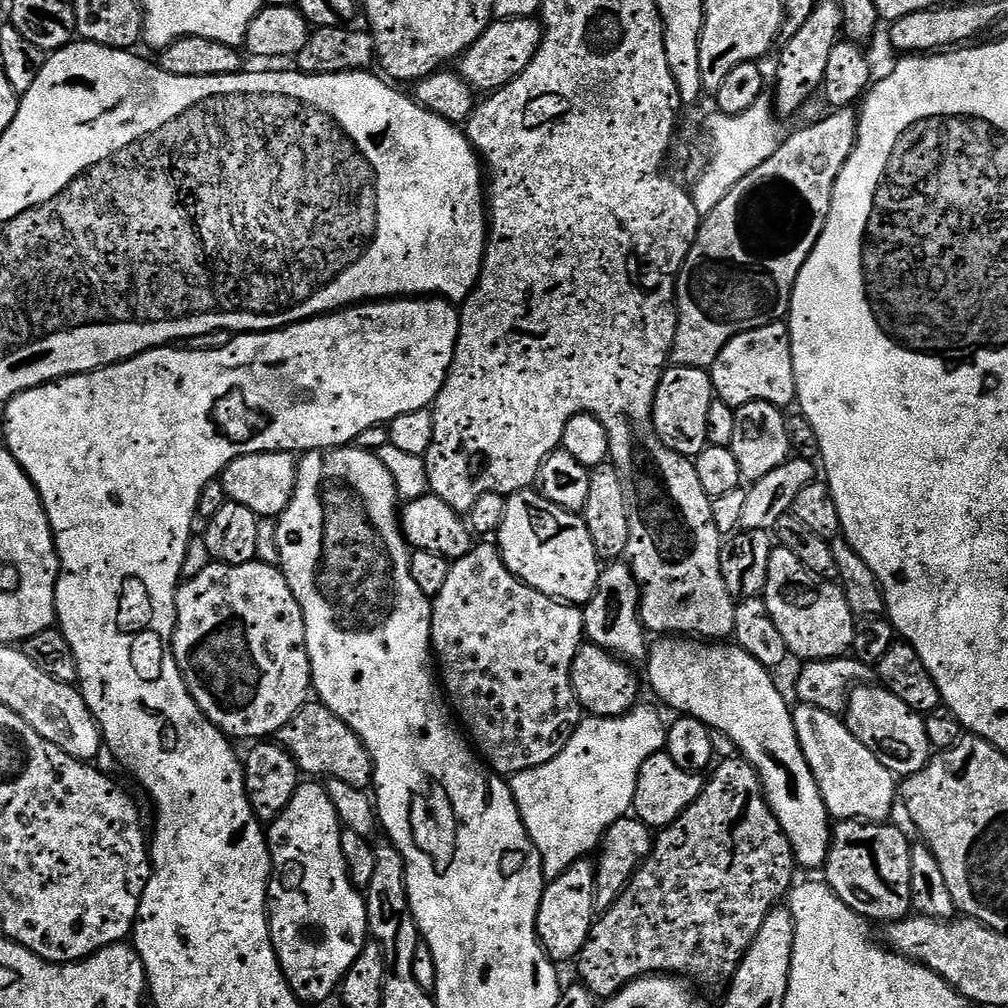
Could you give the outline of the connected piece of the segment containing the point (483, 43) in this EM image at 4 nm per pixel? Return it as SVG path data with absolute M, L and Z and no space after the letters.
M530 16L513 20L493 19L482 38L478 38L478 42L474 42L474 46L467 48L460 57L458 73L472 89L491 94L498 88L505 88L514 78L518 78L518 74L526 71L543 43L544 29L539 19Z

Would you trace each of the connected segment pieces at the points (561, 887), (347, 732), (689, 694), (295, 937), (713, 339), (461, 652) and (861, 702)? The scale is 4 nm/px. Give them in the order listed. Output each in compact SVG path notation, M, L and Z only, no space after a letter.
M585 858L574 862L570 870L566 870L558 878L547 881L544 893L538 906L536 919L536 937L548 959L575 961L580 955L582 946L586 946L586 938L590 934L596 912L596 865Z
M309 702L302 705L298 714L280 728L278 742L292 755L305 777L337 780L365 790L372 788L372 759L366 746L358 734L324 704Z
M660 638L657 644L655 641L649 647L647 664L648 680L658 699L665 700L676 714L693 716L712 731L726 734L726 738L736 744L739 755L749 760L754 770L759 772L764 796L790 842L797 865L801 869L823 869L828 860L828 847L832 844L833 825L830 823L818 782L796 737L792 721L793 709L788 708L779 686L772 681L773 673L763 668L753 656L746 654L744 648L728 642L705 642L700 638Z
M320 782L301 783L300 789L290 798L290 806L282 810L278 819L271 821L267 829L268 849L272 855L272 877L268 879L268 929L272 935L272 945L276 951L276 957L280 963L280 968L284 972L288 985L292 987L292 992L296 995L297 1000L308 1004L320 1004L323 1000L333 999L334 993L339 989L340 983L344 981L344 975L354 966L354 958L362 954L365 944L369 943L370 933L368 930L368 902L362 895L361 889L352 885L352 879L348 876L348 867L342 858L342 842L340 833L342 825L338 814L334 810L334 802L330 802L328 789Z
M855 107L837 108L829 111L828 114L829 116L825 120L816 120L813 124L798 129L793 136L785 135L780 141L778 150L774 150L774 154L770 154L770 158L766 158L766 162L762 162L762 166L758 166L758 170L750 170L750 174L746 174L746 178L742 178L742 182L738 182L738 186L734 186L734 190L730 190L730 194L726 194L726 198L722 198L722 202L718 202L718 206L714 206L714 210L708 216L703 217L696 241L688 252L686 262L680 267L679 278L676 279L676 333L670 357L673 365L681 364L691 368L711 369L718 354L722 354L722 346L726 346L726 342L730 342L730 338L734 338L746 330L758 330L758 326L775 324L787 317L792 307L792 291L796 285L796 279L802 266L810 258L810 254L826 226L826 218L830 214L832 195L834 194L834 186L838 182L838 174L842 174L842 166L846 166L846 162L850 158L860 129L860 117Z
M480 542L462 558L451 561L446 583L432 600L432 650L435 663L438 665L438 676L442 681L443 691L451 711L458 717L467 739L474 745L475 751L482 757L485 765L493 773L511 778L522 770L542 766L555 758L566 746L566 742L576 732L582 719L582 709L572 689L572 663L578 654L580 645L585 643L584 614L575 604L565 604L553 596L542 594L530 585L524 584L504 564L499 547L492 542Z
M858 686L853 689L851 696L848 697L847 726L854 734L854 738L862 742L862 746L876 753L878 762L882 762L886 770L900 778L910 777L925 768L934 755L930 738L926 738L924 716L906 706L902 698L898 698L887 688L872 687Z

